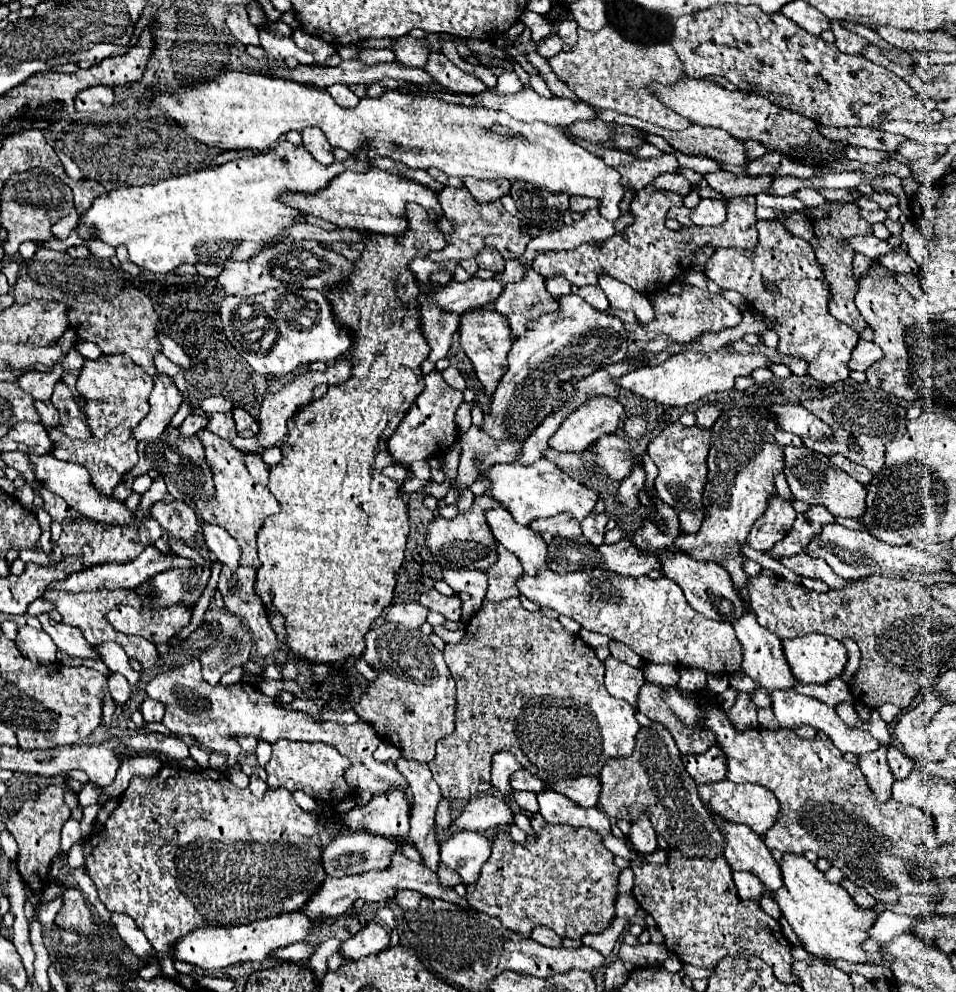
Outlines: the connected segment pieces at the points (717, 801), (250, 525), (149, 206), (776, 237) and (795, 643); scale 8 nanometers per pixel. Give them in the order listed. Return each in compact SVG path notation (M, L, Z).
M718 781L718 783L708 783L708 785L698 785L700 799L712 807L720 817L724 817L730 823L744 823L758 835L764 835L770 825L774 825L774 817L780 809L778 799L774 793L762 785L754 783L732 783L732 781Z
M202 429L202 433L198 435L204 443L206 449L206 463L212 469L212 479L214 479L214 497L206 499L206 501L194 501L194 509L196 513L202 517L202 521L206 523L214 523L224 527L240 545L240 565L244 567L260 567L258 561L258 553L256 553L256 535L260 531L260 527L264 525L264 521L280 511L280 503L276 501L276 497L272 497L272 493L268 491L268 487L258 485L252 475L248 473L246 465L244 465L244 453L236 447L232 447L232 443L222 441L220 437L214 437L214 433L206 433L206 429Z
M278 141L278 145L274 149L270 149L268 153L262 153L262 155L254 155L254 157L242 157L242 159L236 159L236 161L230 161L230 163L224 163L220 167L214 167L214 169L202 169L202 173L190 173L190 175L180 175L180 177L172 177L172 179L162 179L162 181L156 181L156 183L150 183L150 185L140 185L140 187L118 187L118 189L112 189L108 191L106 195L102 197L96 197L92 201L92 207L88 211L84 211L80 215L80 221L78 221L78 237L80 239L100 239L104 243L108 243L110 247L118 247L118 245L126 245L128 249L128 257L132 263L136 263L138 267L142 269L148 269L152 273L170 273L174 271L176 267L180 267L182 263L206 263L206 265L224 265L226 261L246 261L254 255L254 251L258 247L264 247L268 245L272 239L278 237L278 233L290 225L294 225L296 221L296 215L300 215L300 211L294 211L290 207L284 207L282 203L278 203L278 193L286 193L286 191L320 191L324 189L332 177L336 177L338 173L344 173L344 171L368 171L368 165L370 161L366 161L366 153L358 153L358 157L348 157L346 161L342 163L332 163L328 167L324 165L318 165L308 153L306 149L300 145L300 147L294 147L292 143L288 141Z
M758 221L758 245L752 251L744 251L738 247L730 249L716 249L710 259L706 261L706 277L714 281L720 289L732 289L738 291L750 307L754 307L758 313L762 313L770 323L772 329L778 335L778 347L776 351L780 355L792 355L800 357L808 363L808 375L816 381L822 383L836 383L848 379L848 361L850 361L850 351L858 343L858 333L854 329L846 329L844 323L834 319L828 313L828 303L830 303L830 285L824 277L824 267L816 261L814 249L810 243L806 243L802 237L794 237L780 221Z
M820 633L784 641L784 655L794 679L800 683L826 683L840 677L848 661L846 647Z

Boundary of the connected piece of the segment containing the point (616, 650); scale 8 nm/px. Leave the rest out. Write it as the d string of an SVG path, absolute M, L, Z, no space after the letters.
M610 641L608 643L608 649L610 649L612 657L616 657L618 661L624 661L624 663L628 663L632 667L640 667L642 665L642 659L628 645L624 645L620 641Z

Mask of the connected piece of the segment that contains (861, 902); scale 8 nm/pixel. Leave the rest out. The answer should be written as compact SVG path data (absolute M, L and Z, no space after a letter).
M844 879L840 885L844 887L844 891L846 891L846 893L850 893L850 897L856 901L856 905L858 905L860 909L872 909L872 907L876 905L876 901L874 901L874 899L872 899L864 889L854 887L854 885L852 885L852 881Z

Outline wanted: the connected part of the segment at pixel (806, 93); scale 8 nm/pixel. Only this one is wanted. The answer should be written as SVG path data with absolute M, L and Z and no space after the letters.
M716 5L684 15L674 25L670 45L678 53L686 77L702 79L708 75L722 75L740 91L762 95L774 105L800 113L826 127L874 127L882 121L924 121L926 117L920 95L886 67L876 65L862 55L840 53L836 45L806 33L786 15L766 15L756 5Z

